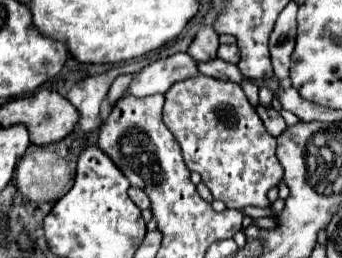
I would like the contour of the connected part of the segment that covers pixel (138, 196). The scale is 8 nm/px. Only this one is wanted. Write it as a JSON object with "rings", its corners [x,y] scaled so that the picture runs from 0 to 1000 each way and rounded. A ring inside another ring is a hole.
{"rings":[[[383,721],[383,729],[377,729],[377,767],[383,767],[412,814],[430,814],[430,806],[436,806],[436,767],[430,767],[430,752],[424,752],[412,729]]]}

